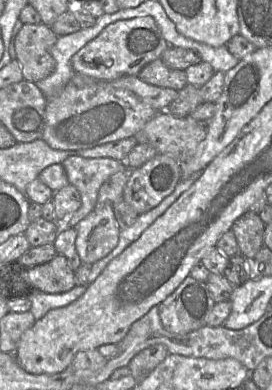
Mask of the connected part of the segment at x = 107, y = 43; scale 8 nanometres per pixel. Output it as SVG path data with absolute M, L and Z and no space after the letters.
M151 16L119 20L105 27L94 39L84 45L71 59L75 74L100 80L115 80L137 76L150 62L161 58L169 46Z

